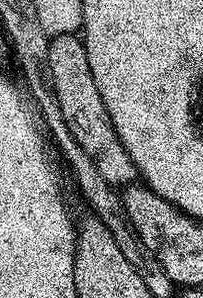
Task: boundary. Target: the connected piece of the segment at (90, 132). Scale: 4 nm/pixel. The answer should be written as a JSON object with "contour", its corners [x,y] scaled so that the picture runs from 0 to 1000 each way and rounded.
{"contour":[[[330,111],[256,124],[236,158],[246,265],[266,319],[286,319],[286,359],[305,366],[305,399],[325,406],[340,446],[365,453],[384,487],[443,520],[448,544],[483,560],[522,614],[567,628],[655,617],[680,594],[670,554],[640,520],[621,520],[621,493],[601,493],[601,466],[581,466],[581,440],[562,440],[562,413],[542,413],[522,346],[502,346],[483,292],[463,292],[463,252],[443,252],[443,198],[424,198],[409,134],[379,114]]]}

